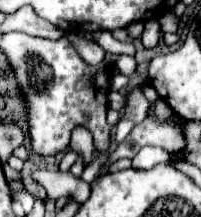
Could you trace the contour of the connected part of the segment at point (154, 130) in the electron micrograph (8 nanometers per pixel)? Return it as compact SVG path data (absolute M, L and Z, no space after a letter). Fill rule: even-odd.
M146 118L144 122L140 122L138 126L132 128L132 132L126 136L124 142L118 144L118 148L110 154L110 160L102 166L98 176L108 174L108 166L114 160L118 160L118 158L134 158L138 154L138 150L144 148L144 146L160 146L166 152L180 152L180 150L184 150L182 130L174 122L160 124L156 120Z

